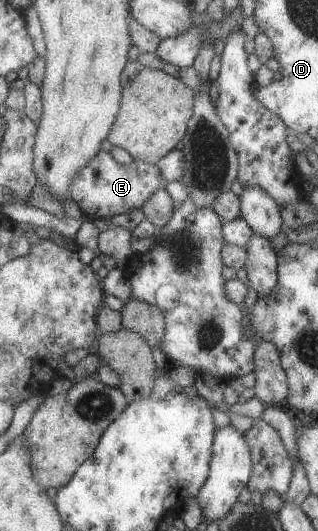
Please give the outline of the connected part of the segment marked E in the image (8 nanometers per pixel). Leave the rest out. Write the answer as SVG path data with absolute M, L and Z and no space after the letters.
M99 150L79 171L74 173L68 190L70 199L78 203L80 213L87 219L107 219L119 213L128 213L131 209L141 209L141 206L153 195L153 192L164 189L167 183L161 175L157 164L148 164L144 161L133 160L129 164L119 164L113 160L109 152Z

